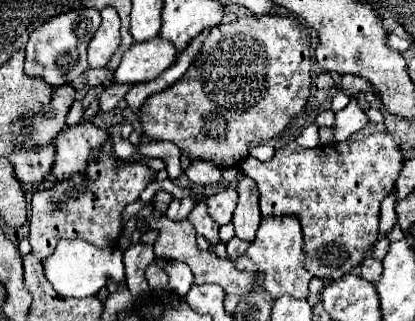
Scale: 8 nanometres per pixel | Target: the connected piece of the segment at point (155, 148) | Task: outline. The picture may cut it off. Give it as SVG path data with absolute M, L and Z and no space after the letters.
M148 142L148 144L138 144L136 150L144 156L154 156L154 158L160 158L164 164L166 164L166 170L168 170L168 176L170 180L176 180L180 174L182 174L182 168L180 168L180 150L176 144L170 144L170 142Z

